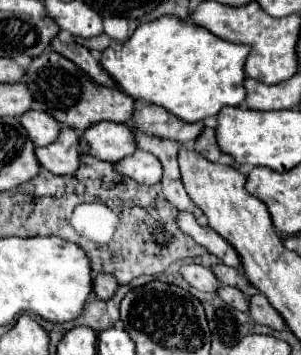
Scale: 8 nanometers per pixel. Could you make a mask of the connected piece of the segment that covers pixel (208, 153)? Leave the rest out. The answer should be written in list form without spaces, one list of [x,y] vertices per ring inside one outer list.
[[[205,127],[203,133],[197,137],[193,149],[197,149],[205,159],[209,161],[219,161],[225,153],[217,147],[217,135],[215,135],[215,127]]]

